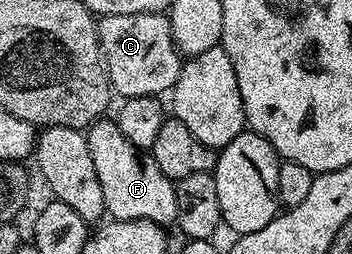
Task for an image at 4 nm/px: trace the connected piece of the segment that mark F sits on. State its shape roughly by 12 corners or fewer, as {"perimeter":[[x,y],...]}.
{"perimeter":[[112,118],[87,138],[113,219],[169,225],[174,180]]}

